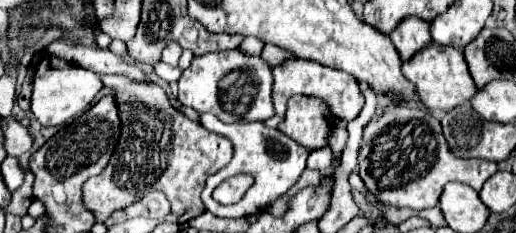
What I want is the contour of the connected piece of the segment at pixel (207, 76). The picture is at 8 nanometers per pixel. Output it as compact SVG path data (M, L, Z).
M221 50L195 56L191 66L179 78L177 100L197 112L215 114L221 122L263 122L275 114L271 102L273 74L261 56L249 56L243 50Z

